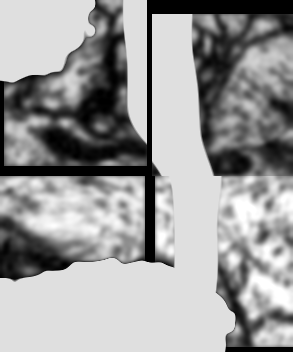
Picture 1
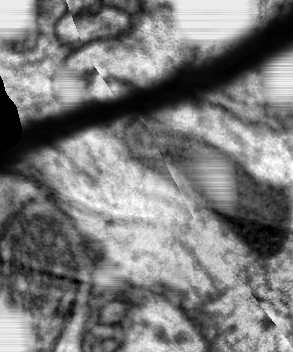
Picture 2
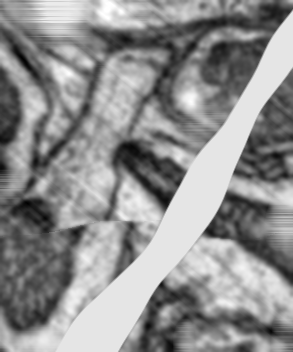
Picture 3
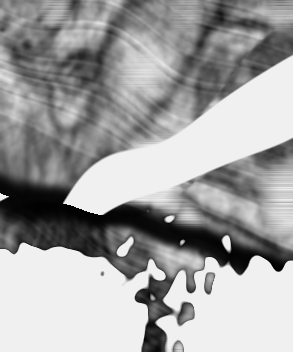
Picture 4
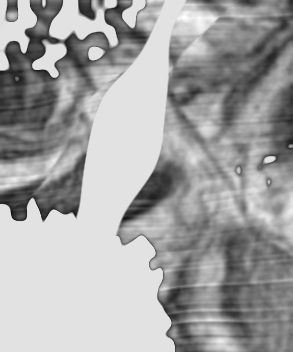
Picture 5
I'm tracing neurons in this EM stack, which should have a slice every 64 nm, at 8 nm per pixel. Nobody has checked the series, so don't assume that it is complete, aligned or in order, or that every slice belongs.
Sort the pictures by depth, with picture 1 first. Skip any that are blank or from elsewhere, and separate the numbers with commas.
1, 2, 4, 5, 3

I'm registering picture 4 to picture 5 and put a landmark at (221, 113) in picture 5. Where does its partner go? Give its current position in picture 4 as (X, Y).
(54, 99)

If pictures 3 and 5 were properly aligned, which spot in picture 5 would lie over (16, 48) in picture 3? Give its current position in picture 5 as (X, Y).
(253, 80)

